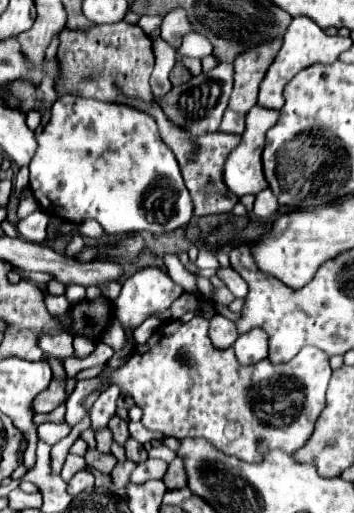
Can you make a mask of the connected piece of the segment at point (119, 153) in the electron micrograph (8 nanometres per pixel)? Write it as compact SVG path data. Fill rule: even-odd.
M65 95L55 101L49 123L39 135L35 135L35 139L39 149L29 165L29 187L47 215L73 223L95 219L107 233L113 235L135 231L159 235L177 227L185 227L191 221L193 203L181 177L179 163L159 137L157 123L149 113L125 103L105 103L79 95Z

